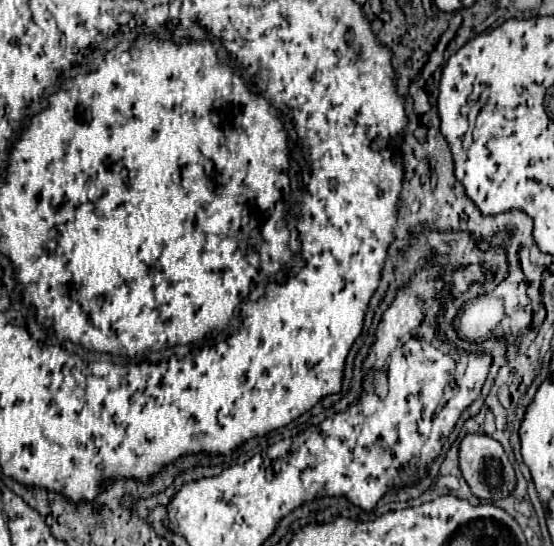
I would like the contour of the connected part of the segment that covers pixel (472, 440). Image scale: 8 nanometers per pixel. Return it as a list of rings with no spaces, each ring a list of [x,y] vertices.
[[[467,433],[459,445],[459,469],[479,499],[503,499],[515,489],[515,471],[503,447],[489,435]]]

